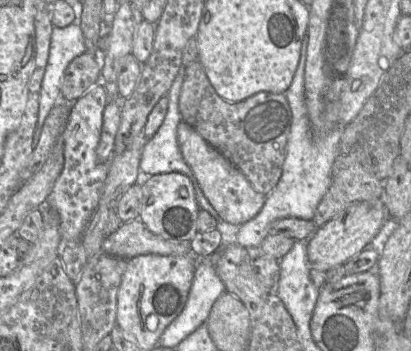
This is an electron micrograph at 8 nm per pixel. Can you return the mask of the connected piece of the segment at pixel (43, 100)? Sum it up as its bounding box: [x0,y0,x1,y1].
[32,22,88,147]

